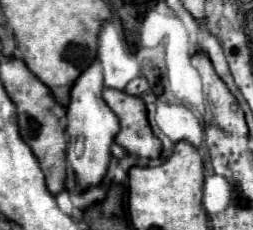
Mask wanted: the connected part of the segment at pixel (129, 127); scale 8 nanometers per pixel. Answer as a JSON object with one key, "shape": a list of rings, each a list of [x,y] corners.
{"shape":[[[103,93],[103,99],[121,121],[121,131],[115,141],[131,155],[157,159],[161,153],[161,141],[149,127],[145,103],[127,93]]]}

